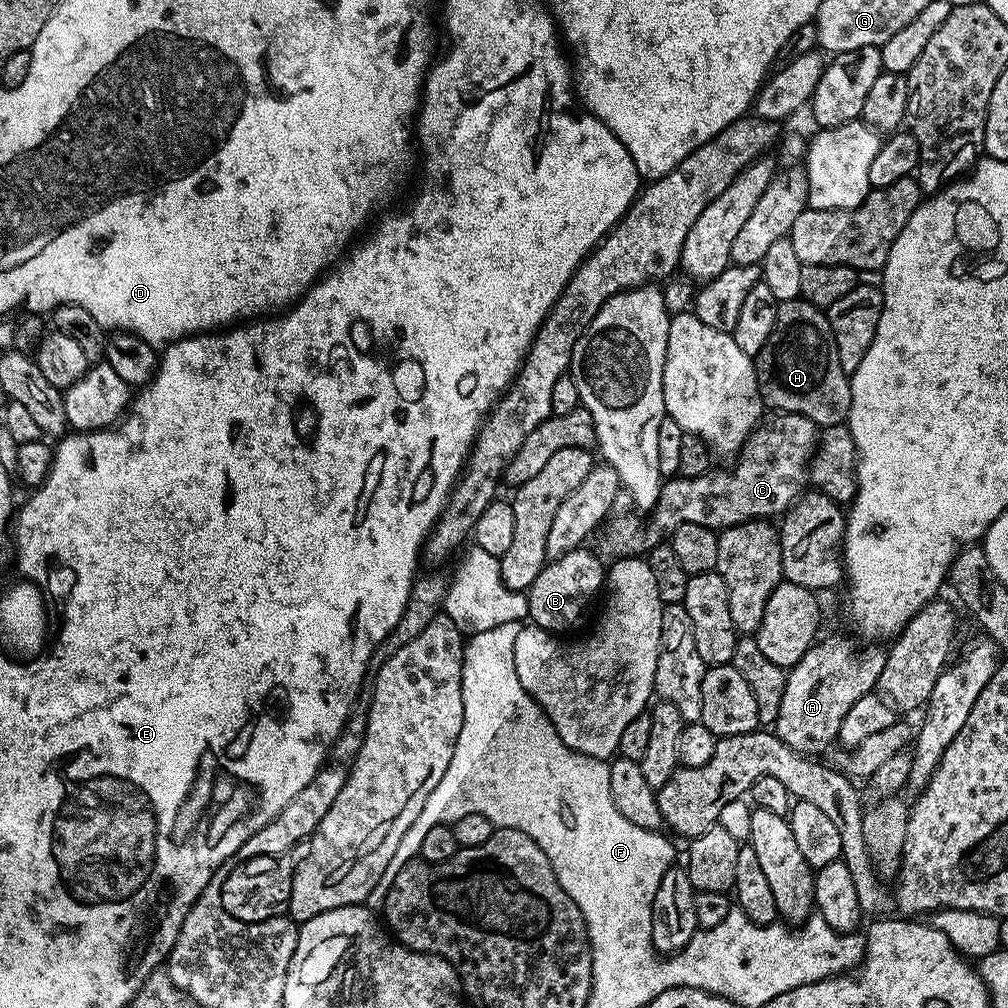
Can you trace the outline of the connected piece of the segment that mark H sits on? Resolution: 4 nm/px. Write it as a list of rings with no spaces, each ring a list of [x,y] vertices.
[[[781,300],[776,306],[774,330],[754,357],[756,381],[761,401],[776,412],[793,412],[810,418],[817,426],[843,424],[847,421],[848,411],[852,405],[852,386],[849,373],[842,370],[838,362],[838,346],[834,346],[834,334],[830,330],[827,315],[805,300]]]

